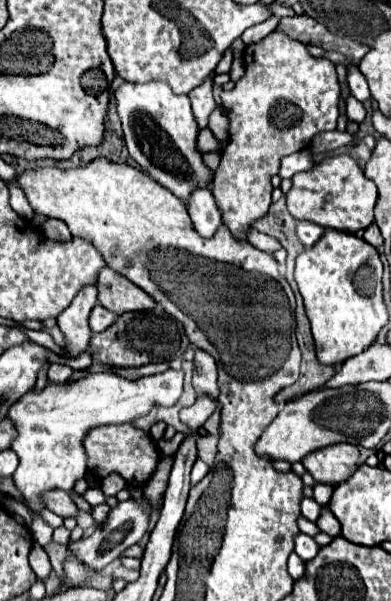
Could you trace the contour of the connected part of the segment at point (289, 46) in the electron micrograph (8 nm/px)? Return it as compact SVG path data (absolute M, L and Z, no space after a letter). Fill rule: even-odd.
M269 33L259 43L247 45L243 51L245 75L235 83L231 91L223 91L223 109L231 123L229 145L221 151L221 163L215 171L211 191L217 199L219 211L223 213L223 221L229 231L245 241L245 233L255 219L261 219L271 205L271 177L279 173L279 163L285 155L297 153L311 145L311 139L321 131L333 131L337 127L339 117L339 81L335 73L335 65L331 61L323 61L311 57L307 47L285 33Z

